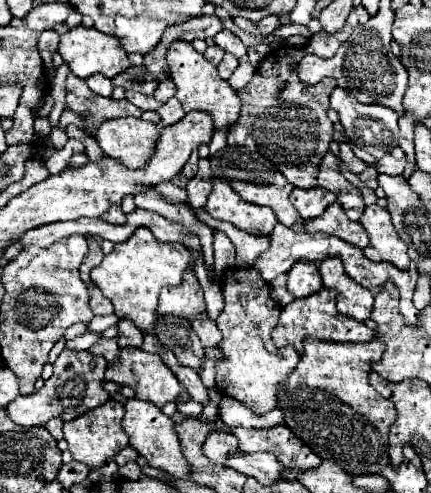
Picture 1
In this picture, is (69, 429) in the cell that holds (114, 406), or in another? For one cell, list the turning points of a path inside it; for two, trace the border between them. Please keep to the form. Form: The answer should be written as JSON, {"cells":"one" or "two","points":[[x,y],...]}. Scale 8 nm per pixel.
{"cells":"one","points":[[92,416]]}

